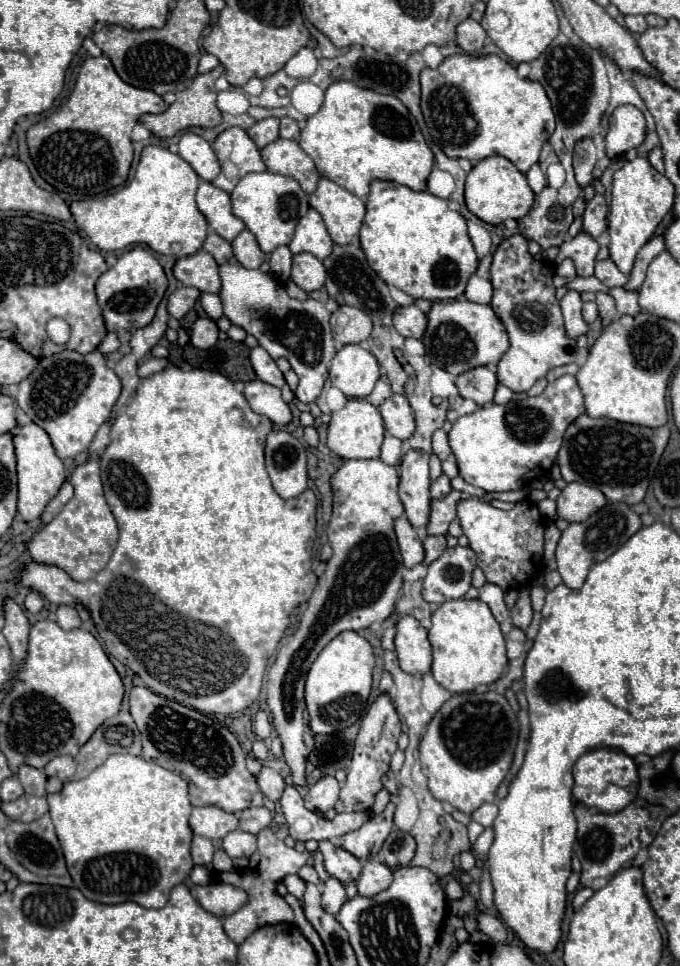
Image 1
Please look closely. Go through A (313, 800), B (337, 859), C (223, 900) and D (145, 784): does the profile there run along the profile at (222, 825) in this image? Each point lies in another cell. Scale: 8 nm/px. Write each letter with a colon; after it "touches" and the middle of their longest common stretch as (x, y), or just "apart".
A: apart
B: apart
C: apart
D: touches (188, 820)

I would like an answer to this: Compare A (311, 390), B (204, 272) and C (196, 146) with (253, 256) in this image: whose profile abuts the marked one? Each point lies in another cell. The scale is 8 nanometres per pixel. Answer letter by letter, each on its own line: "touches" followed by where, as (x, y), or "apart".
A: touches (248, 267)
B: apart
C: apart

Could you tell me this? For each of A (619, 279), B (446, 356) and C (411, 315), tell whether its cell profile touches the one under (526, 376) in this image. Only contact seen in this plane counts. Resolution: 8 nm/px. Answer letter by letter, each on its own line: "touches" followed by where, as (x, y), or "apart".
A: apart
B: touches (504, 330)
C: apart

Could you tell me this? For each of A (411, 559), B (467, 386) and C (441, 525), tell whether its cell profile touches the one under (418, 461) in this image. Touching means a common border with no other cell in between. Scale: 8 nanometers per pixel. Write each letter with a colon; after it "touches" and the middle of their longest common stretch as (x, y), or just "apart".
A: touches (410, 523)
B: apart
C: touches (428, 514)

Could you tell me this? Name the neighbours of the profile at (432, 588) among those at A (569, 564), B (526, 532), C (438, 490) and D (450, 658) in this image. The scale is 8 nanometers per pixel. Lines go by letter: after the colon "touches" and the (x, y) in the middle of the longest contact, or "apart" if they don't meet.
A: apart
B: touches (475, 554)
C: apart
D: touches (449, 599)

